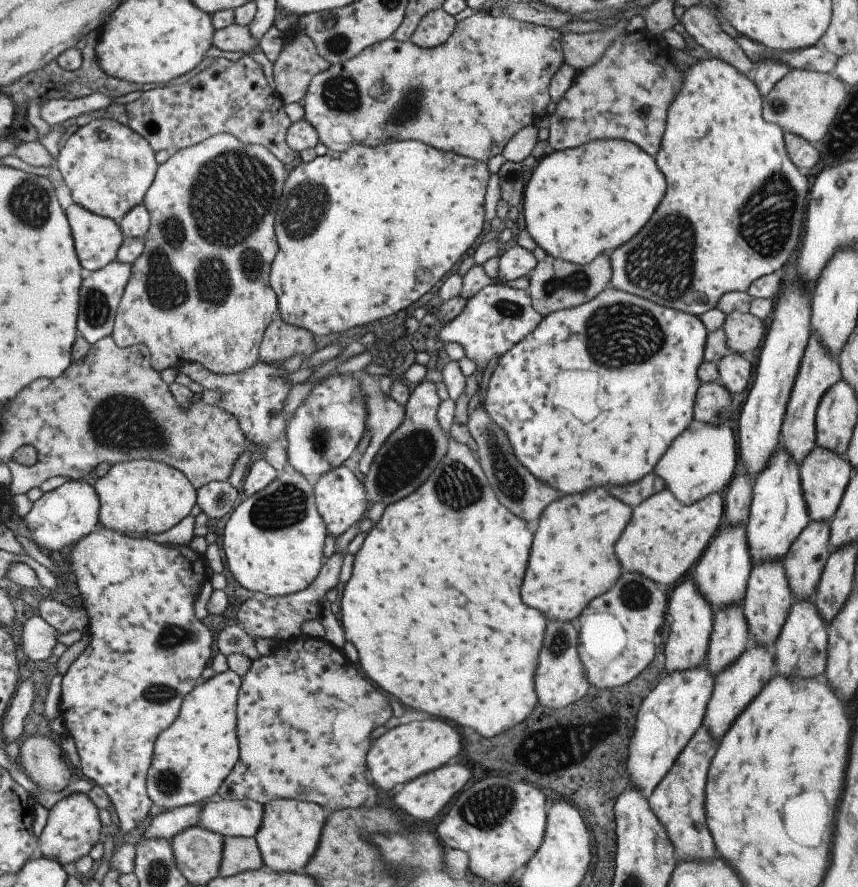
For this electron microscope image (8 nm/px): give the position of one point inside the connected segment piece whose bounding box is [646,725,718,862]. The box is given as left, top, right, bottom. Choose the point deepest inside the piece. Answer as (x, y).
(677, 801)

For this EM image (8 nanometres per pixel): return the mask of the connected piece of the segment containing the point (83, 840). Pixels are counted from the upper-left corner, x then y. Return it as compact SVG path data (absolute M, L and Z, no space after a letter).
M73 792L55 802L48 809L46 823L38 836L38 847L43 856L55 859L61 866L85 856L99 841L99 814L97 807L85 793Z

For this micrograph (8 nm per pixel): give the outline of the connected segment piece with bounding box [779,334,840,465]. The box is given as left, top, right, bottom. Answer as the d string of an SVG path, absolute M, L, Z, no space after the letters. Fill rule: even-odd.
M811 334L796 374L793 386L788 396L784 417L780 426L779 447L792 458L797 465L817 446L814 435L814 418L818 402L823 393L840 379L837 358L826 354L826 350L819 344L816 337Z

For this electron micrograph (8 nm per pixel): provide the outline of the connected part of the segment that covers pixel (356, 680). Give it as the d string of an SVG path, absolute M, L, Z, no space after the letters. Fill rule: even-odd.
M299 636L285 642L278 642L269 656L260 656L250 662L247 672L240 678L240 687L236 696L236 737L238 740L238 759L231 772L224 778L216 792L216 797L221 799L251 799L260 805L275 799L299 799L311 801L321 805L325 812L343 809L354 809L363 804L369 804L369 798L375 796L375 786L372 785L366 770L366 754L369 750L369 734L377 726L387 722L392 716L392 710L387 698L371 686L343 655L343 652L327 643L324 639Z

